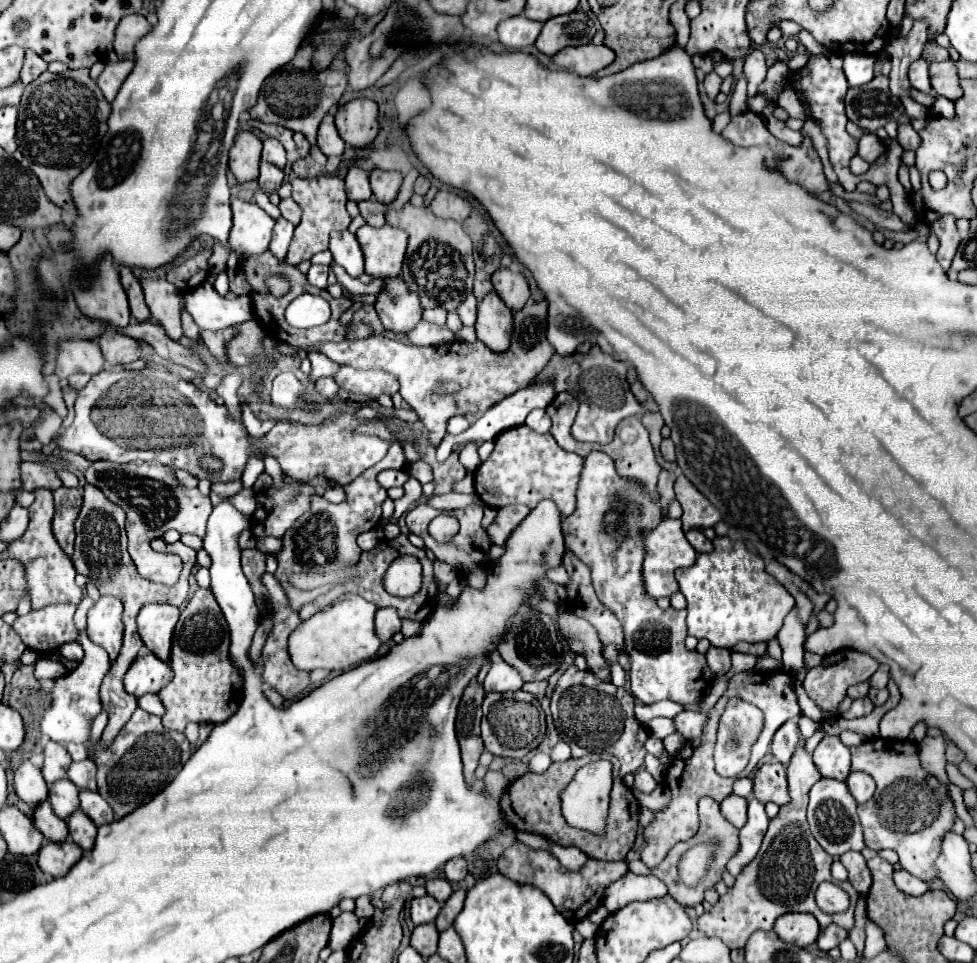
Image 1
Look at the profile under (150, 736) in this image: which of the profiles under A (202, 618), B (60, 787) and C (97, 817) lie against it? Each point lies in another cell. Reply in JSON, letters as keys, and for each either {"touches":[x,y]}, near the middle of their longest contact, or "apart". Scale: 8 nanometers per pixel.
{"A":{"touches":[170,729]},"B":"apart","C":{"touches":[107,803]}}

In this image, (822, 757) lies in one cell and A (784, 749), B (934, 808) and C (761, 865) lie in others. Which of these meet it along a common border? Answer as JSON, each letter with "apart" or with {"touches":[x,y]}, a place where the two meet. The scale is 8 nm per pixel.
{"A":"apart","B":{"touches":[850,758]},"C":{"touches":[815,766]}}

